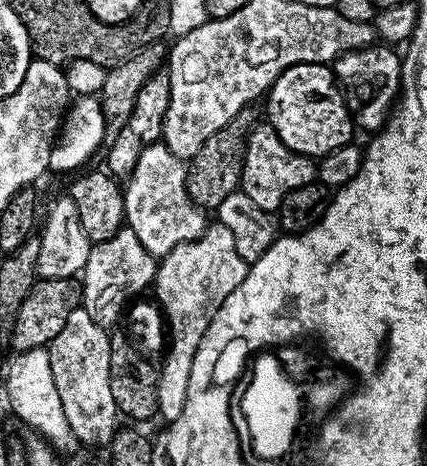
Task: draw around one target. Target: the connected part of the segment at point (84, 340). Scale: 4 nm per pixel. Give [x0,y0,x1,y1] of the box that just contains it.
[47,306,118,446]

